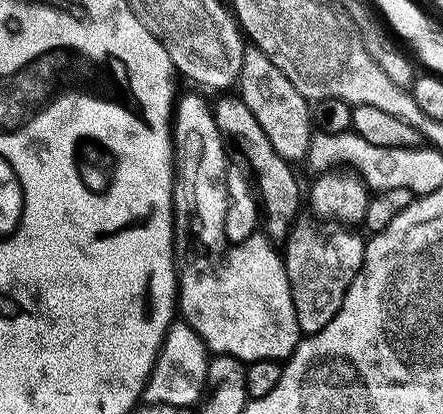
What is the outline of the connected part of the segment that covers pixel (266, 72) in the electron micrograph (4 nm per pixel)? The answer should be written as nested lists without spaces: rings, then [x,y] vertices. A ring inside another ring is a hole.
[[[251,47],[244,58],[241,88],[240,99],[246,103],[248,110],[252,110],[252,114],[256,114],[256,119],[260,121],[264,134],[268,134],[276,154],[280,154],[280,158],[292,165],[301,165],[301,160],[303,162],[309,157],[310,143],[316,135],[311,101],[305,100],[300,90],[296,90],[296,86],[288,82],[288,78],[279,70],[276,62],[272,62],[268,54],[256,47]]]

